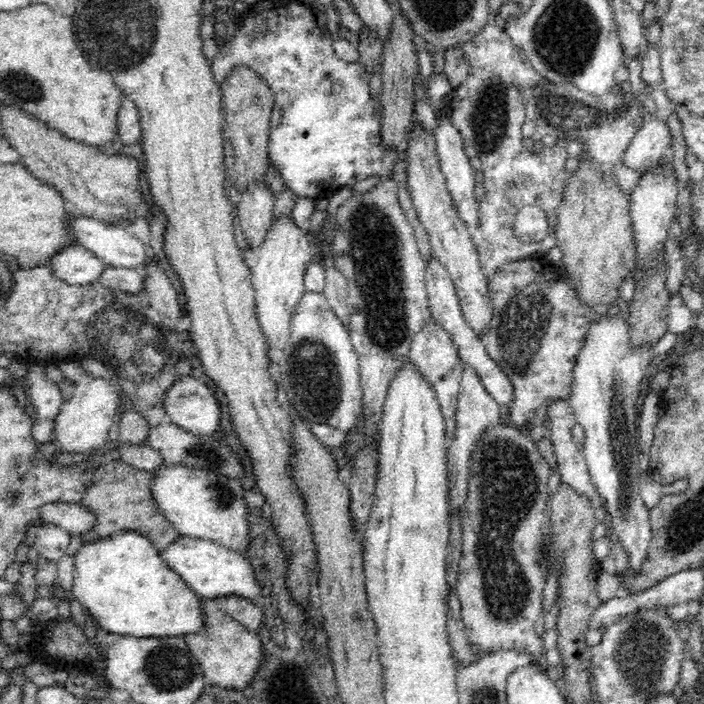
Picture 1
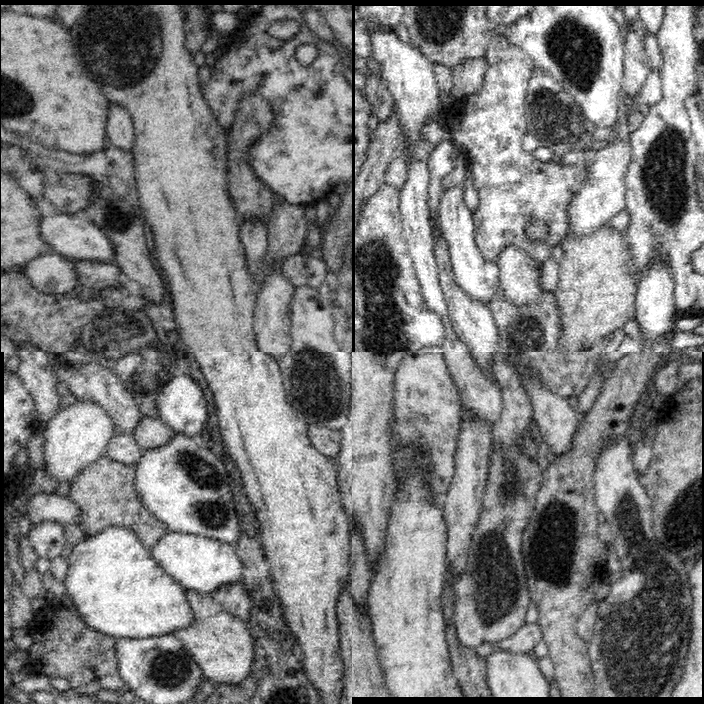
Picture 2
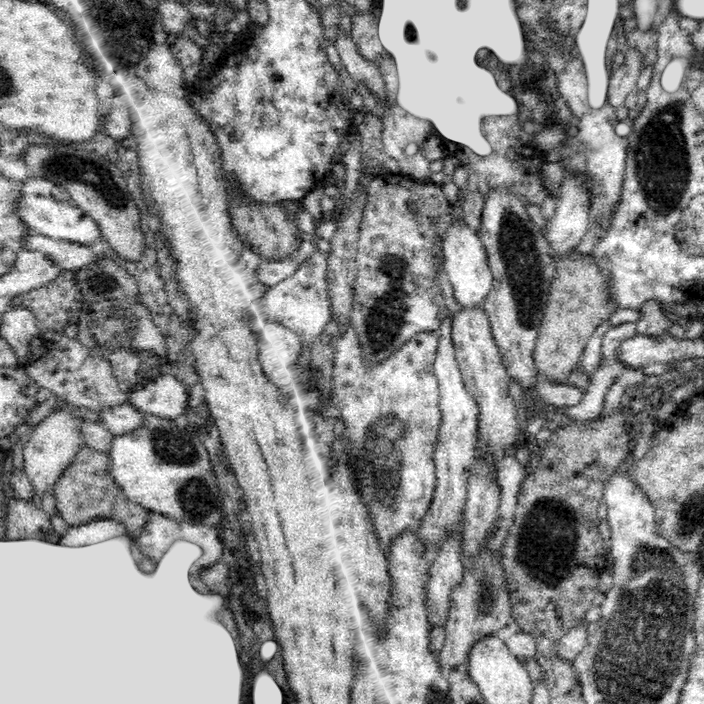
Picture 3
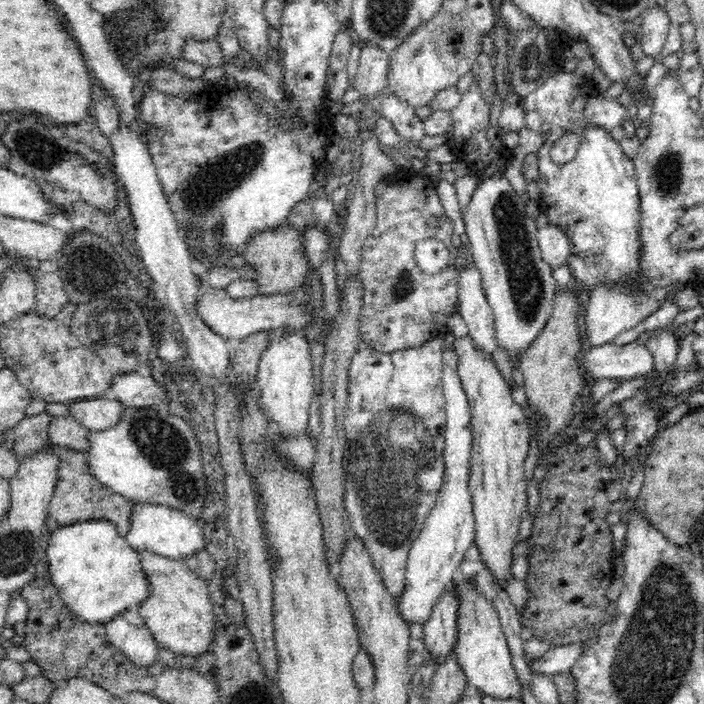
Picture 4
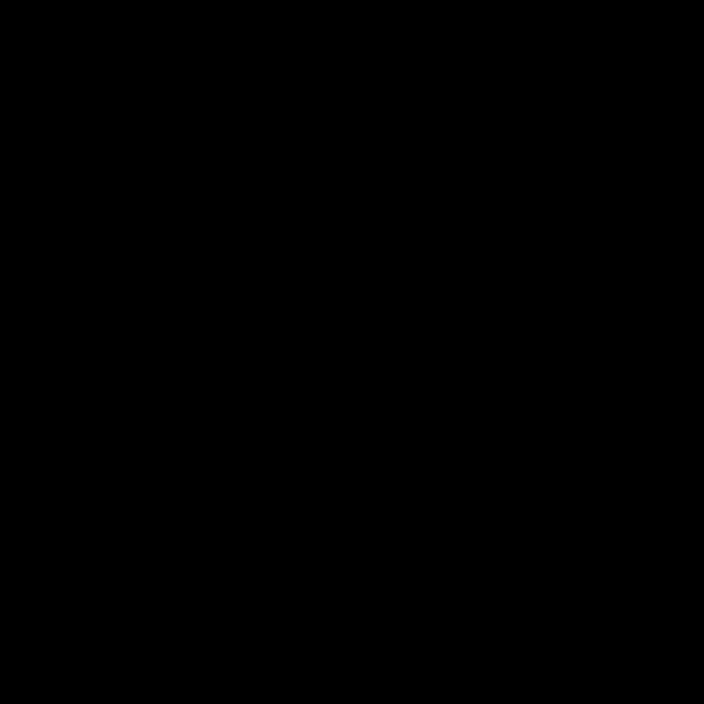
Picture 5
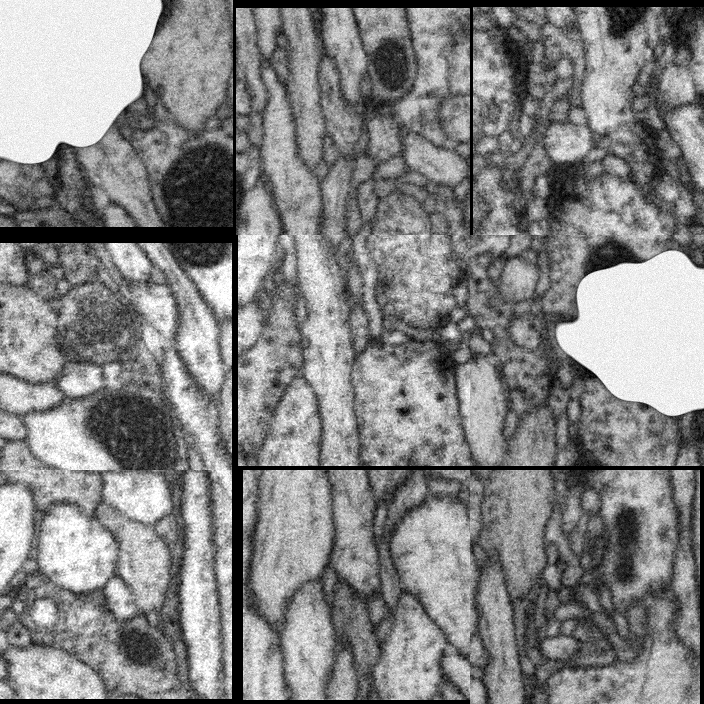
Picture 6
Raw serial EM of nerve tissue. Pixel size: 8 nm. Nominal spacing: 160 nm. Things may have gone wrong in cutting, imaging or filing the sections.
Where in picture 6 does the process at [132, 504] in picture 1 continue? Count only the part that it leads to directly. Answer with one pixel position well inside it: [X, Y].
[53, 480]

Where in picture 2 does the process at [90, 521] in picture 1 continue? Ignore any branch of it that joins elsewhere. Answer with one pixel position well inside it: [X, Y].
[42, 507]

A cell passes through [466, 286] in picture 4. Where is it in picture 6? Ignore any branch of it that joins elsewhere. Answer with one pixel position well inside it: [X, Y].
[482, 405]

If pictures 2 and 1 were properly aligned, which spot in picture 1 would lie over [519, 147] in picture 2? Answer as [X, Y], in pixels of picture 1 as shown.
[515, 136]

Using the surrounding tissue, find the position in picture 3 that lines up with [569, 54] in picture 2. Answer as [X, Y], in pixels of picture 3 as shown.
[561, 39]

